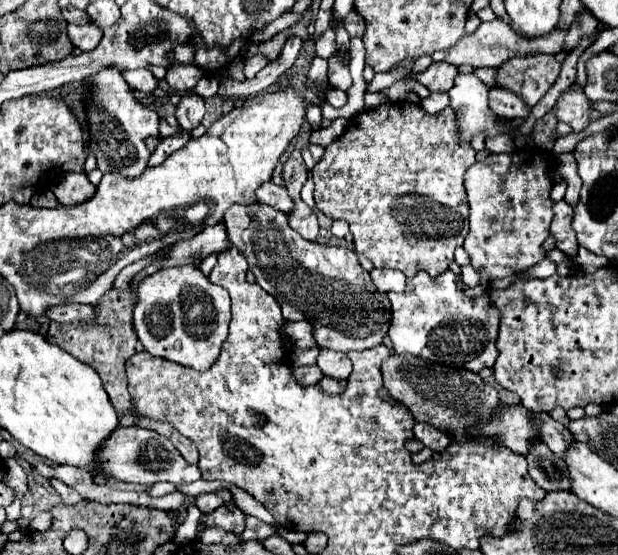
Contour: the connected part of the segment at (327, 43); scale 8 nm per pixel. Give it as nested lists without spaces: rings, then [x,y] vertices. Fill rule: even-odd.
[[[327,30],[327,32],[323,32],[323,34],[315,40],[315,56],[327,60],[327,58],[331,58],[335,52],[337,52],[335,32],[333,32],[333,30]]]

